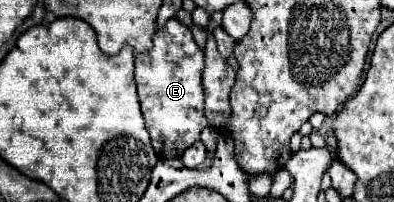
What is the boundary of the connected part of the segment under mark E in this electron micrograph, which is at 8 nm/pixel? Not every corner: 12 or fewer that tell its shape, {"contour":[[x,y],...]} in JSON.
{"contour":[[172,17],[134,61],[152,147],[182,157],[208,125],[204,51]]}

